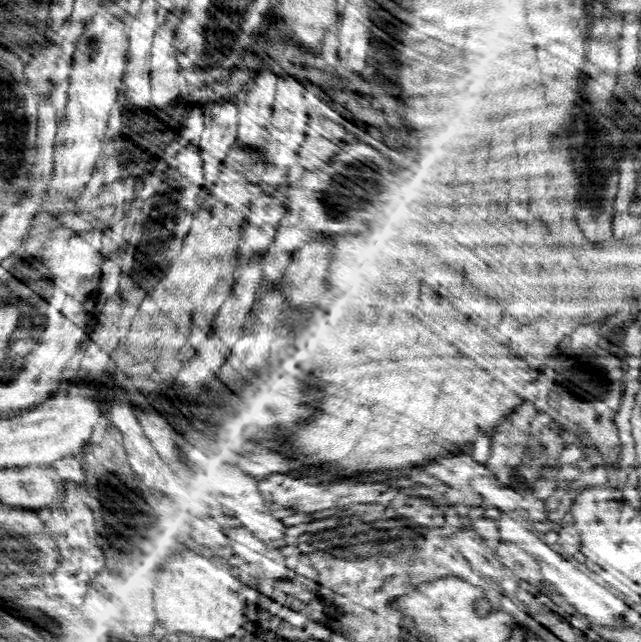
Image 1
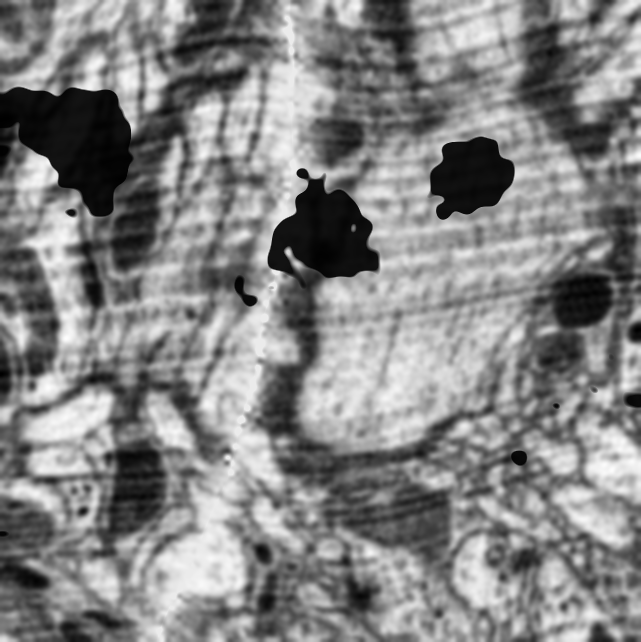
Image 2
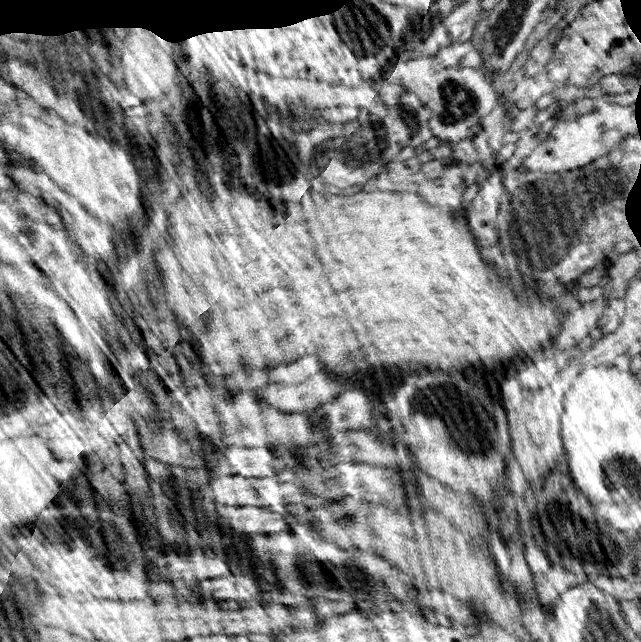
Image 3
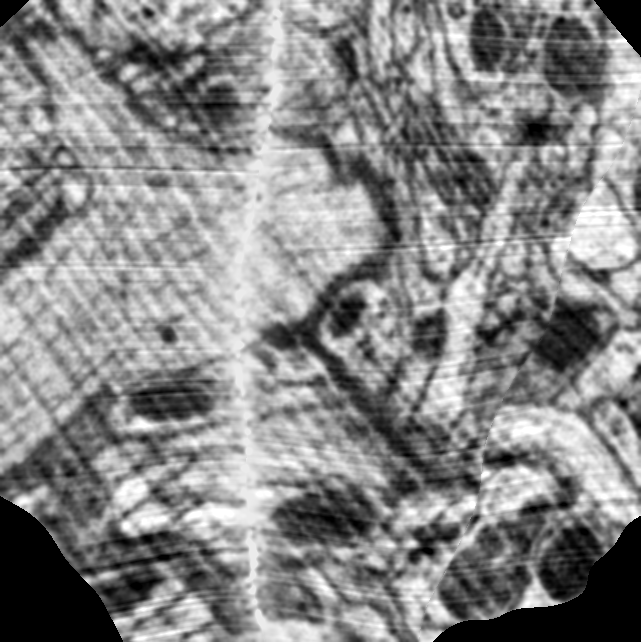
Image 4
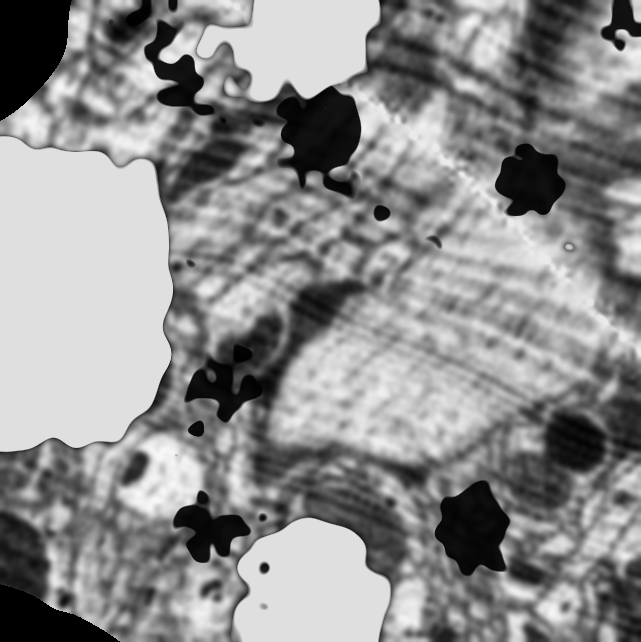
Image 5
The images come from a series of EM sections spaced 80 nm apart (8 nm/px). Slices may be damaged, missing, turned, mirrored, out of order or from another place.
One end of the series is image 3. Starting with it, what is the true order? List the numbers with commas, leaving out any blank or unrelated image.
3, 5, 2, 1, 4

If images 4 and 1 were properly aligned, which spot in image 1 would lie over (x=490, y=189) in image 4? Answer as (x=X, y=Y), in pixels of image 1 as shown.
(x=310, y=551)

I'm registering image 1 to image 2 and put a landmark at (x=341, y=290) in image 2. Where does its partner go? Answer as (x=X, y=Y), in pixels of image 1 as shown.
(x=347, y=330)

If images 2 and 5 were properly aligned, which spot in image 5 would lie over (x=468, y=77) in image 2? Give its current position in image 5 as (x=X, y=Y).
(x=565, y=145)

